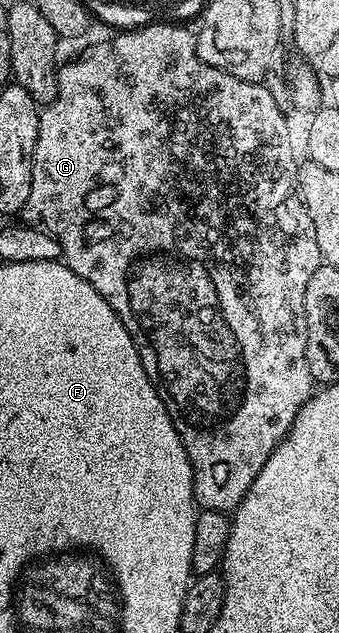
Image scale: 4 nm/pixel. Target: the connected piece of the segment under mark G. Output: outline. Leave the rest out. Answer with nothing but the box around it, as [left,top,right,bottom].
[20,24,323,512]

